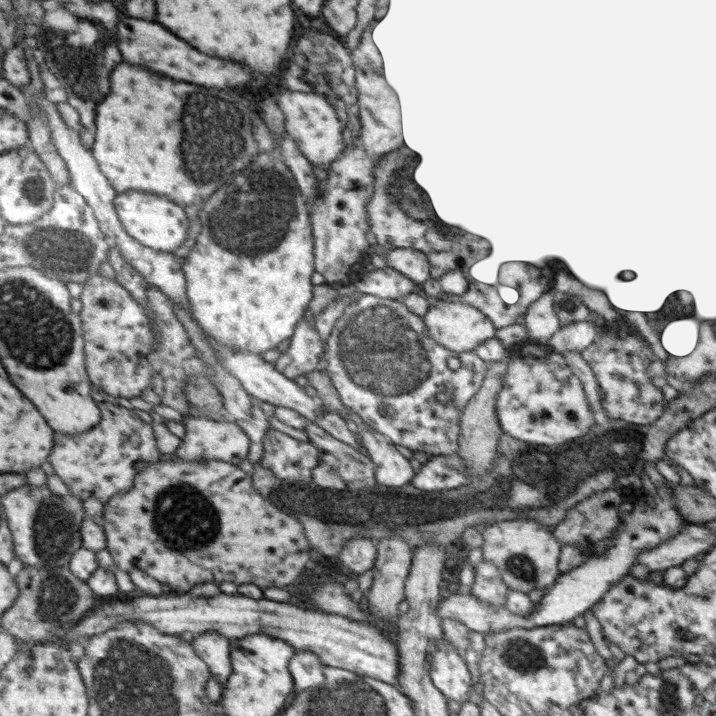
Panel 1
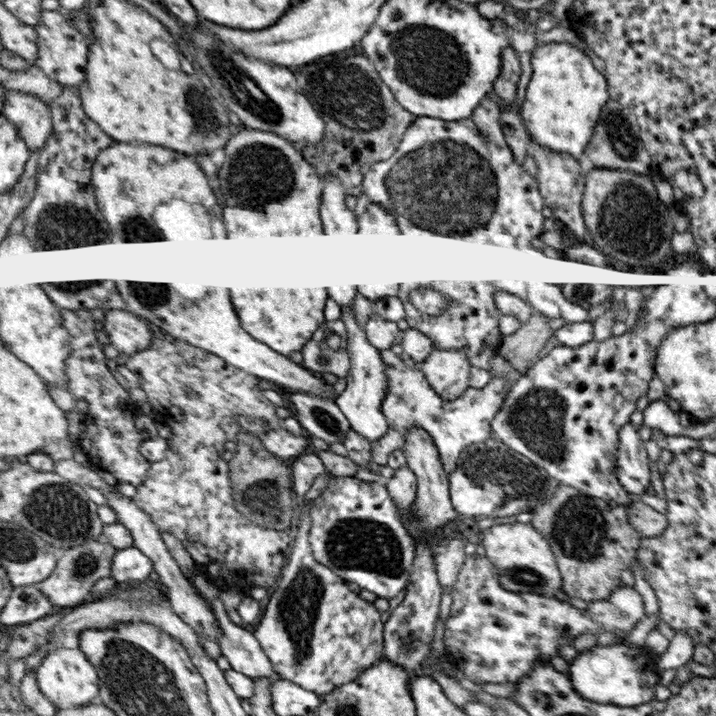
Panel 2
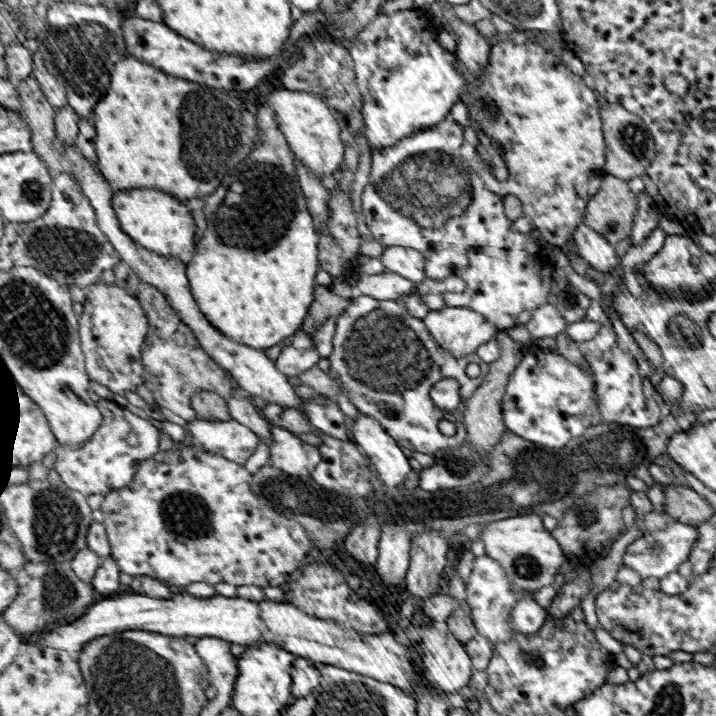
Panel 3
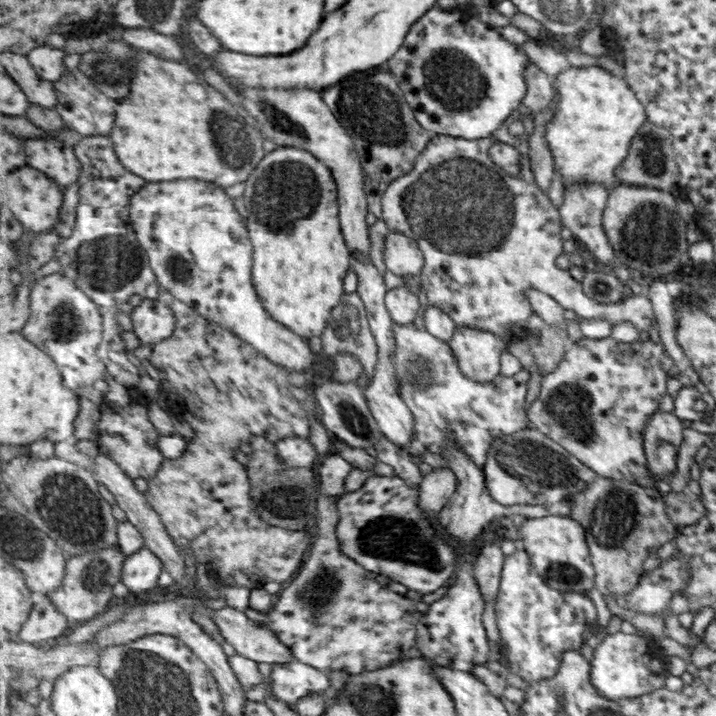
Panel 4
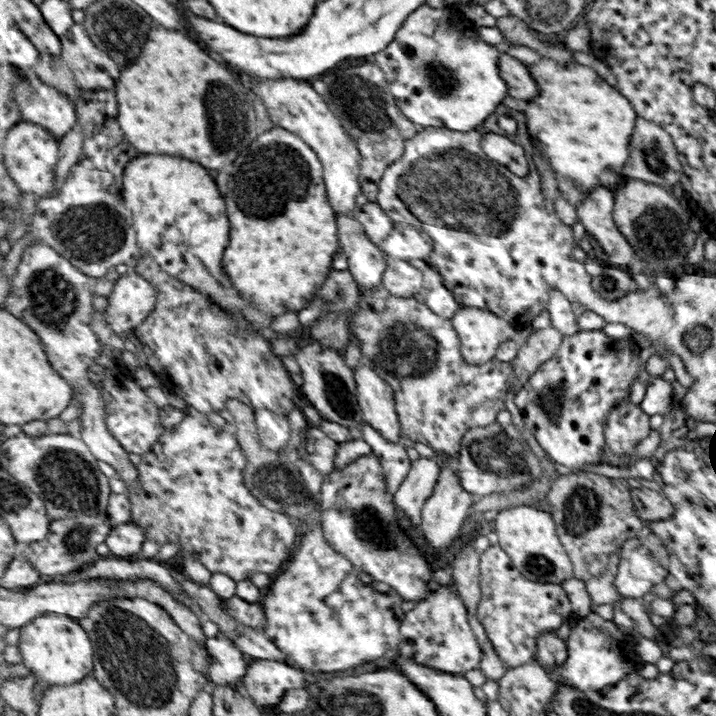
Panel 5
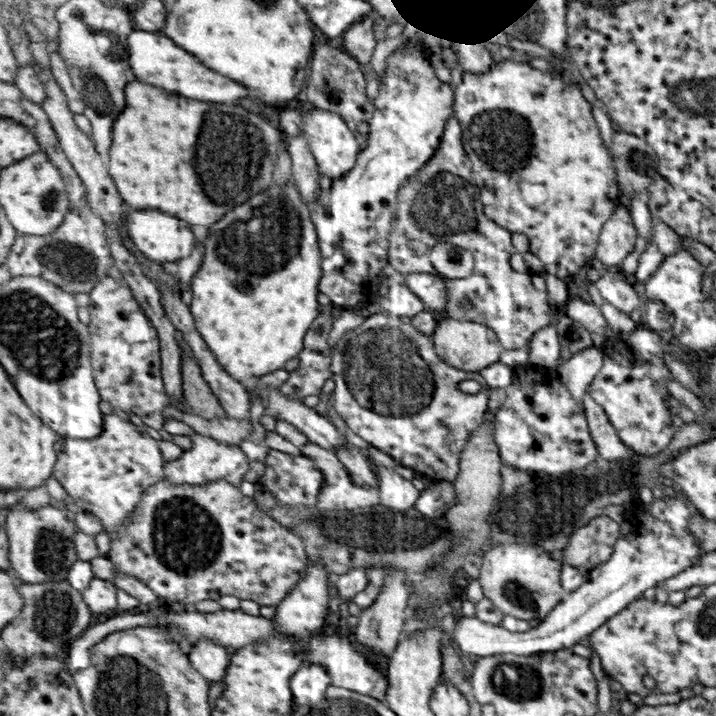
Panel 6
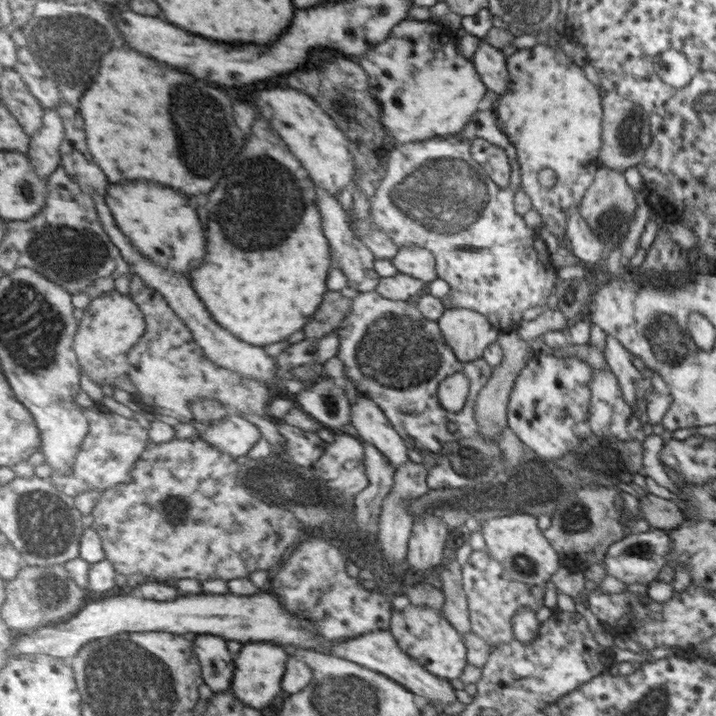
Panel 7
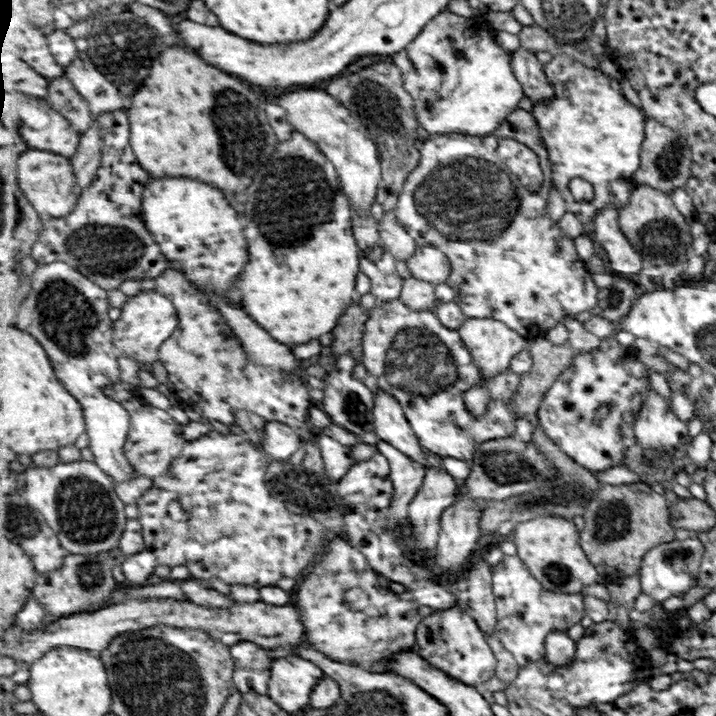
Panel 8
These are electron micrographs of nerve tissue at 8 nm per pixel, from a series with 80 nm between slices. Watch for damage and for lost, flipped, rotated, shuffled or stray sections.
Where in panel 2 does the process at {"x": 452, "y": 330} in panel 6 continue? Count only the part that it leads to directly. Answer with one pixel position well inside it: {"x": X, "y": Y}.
{"x": 449, "y": 373}

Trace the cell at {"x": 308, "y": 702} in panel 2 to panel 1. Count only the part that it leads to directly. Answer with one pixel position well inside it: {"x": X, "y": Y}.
{"x": 262, "y": 681}

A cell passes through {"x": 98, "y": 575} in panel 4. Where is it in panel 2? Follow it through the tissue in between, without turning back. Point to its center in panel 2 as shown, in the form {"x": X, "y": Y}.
{"x": 81, "y": 568}

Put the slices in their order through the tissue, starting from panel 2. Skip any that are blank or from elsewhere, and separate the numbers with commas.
2, 4, 5, 8, 7, 3, 1, 6

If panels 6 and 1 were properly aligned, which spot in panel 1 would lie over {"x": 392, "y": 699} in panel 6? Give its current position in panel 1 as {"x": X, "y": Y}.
{"x": 394, "y": 677}

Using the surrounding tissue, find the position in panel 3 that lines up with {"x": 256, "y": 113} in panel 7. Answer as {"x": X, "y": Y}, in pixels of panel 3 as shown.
{"x": 256, "y": 115}

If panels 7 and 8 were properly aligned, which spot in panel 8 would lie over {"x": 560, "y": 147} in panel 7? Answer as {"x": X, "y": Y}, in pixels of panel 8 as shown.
{"x": 596, "y": 160}

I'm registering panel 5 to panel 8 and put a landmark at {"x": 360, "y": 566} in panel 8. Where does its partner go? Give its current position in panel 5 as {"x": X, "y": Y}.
{"x": 341, "y": 567}

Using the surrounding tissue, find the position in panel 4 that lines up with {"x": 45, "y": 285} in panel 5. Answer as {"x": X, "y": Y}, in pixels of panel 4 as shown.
{"x": 57, "y": 313}

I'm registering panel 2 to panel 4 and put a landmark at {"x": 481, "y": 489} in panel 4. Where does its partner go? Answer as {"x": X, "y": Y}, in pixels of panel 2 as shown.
{"x": 442, "y": 496}

